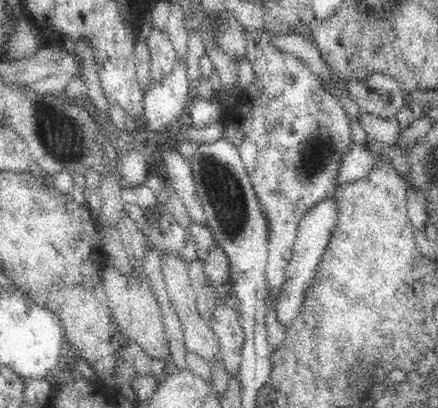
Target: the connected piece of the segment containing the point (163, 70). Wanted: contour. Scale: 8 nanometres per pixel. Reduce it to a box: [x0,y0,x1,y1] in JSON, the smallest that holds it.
[147,28,177,82]

